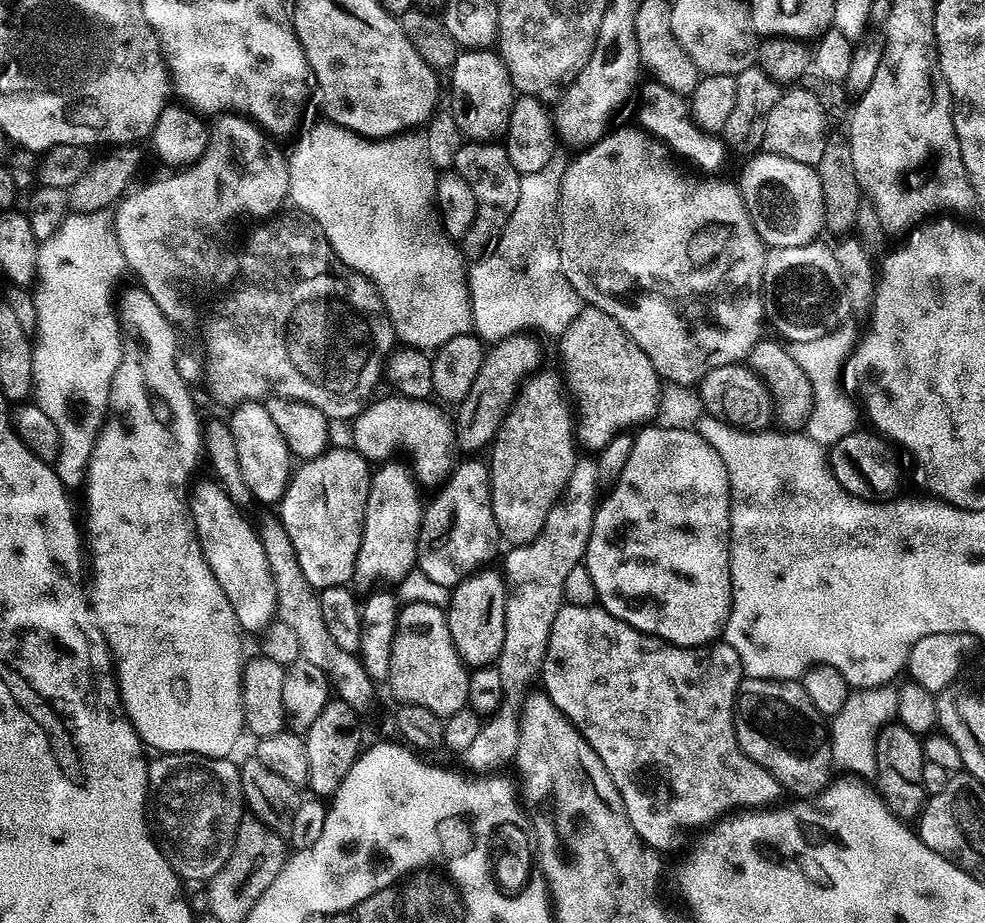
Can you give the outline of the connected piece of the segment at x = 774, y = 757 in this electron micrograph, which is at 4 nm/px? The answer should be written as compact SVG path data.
M750 680L740 681L740 690L736 693L736 709L734 710L734 726L740 748L751 760L758 762L785 789L788 788L796 798L816 796L829 787L828 779L834 771L834 763L829 740L829 729L825 717L810 702L810 694L806 694L800 680Z

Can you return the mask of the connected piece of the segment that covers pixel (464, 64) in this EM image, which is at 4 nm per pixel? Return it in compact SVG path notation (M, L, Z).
M485 48L464 50L456 57L450 69L452 75L452 105L450 111L463 135L469 141L496 142L508 131L510 110L514 99L508 65L495 51Z

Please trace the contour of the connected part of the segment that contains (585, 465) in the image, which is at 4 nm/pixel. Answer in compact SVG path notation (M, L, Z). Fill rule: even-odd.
M577 459L568 479L568 487L550 514L546 514L546 526L542 526L538 538L529 544L517 544L507 549L509 552L504 556L504 568L502 567L508 593L504 607L506 638L498 657L504 695L501 708L523 708L533 687L532 679L535 681L540 675L554 618L565 603L566 574L570 574L570 570L574 570L574 566L583 561L584 551L590 542L590 530L598 507L596 483L599 480L602 480L602 473L595 459Z

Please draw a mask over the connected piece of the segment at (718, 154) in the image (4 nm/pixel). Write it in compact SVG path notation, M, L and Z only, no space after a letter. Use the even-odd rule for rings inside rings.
M655 78L649 79L649 81L649 84L641 83L638 88L640 105L636 108L636 116L640 119L639 127L652 139L660 141L669 153L675 154L681 161L684 159L689 160L692 164L697 164L704 171L701 173L719 173L716 171L723 166L728 154L730 155L724 140L717 133L708 132L707 129L700 128L696 124L689 101L685 97L679 96L677 92L670 90Z

